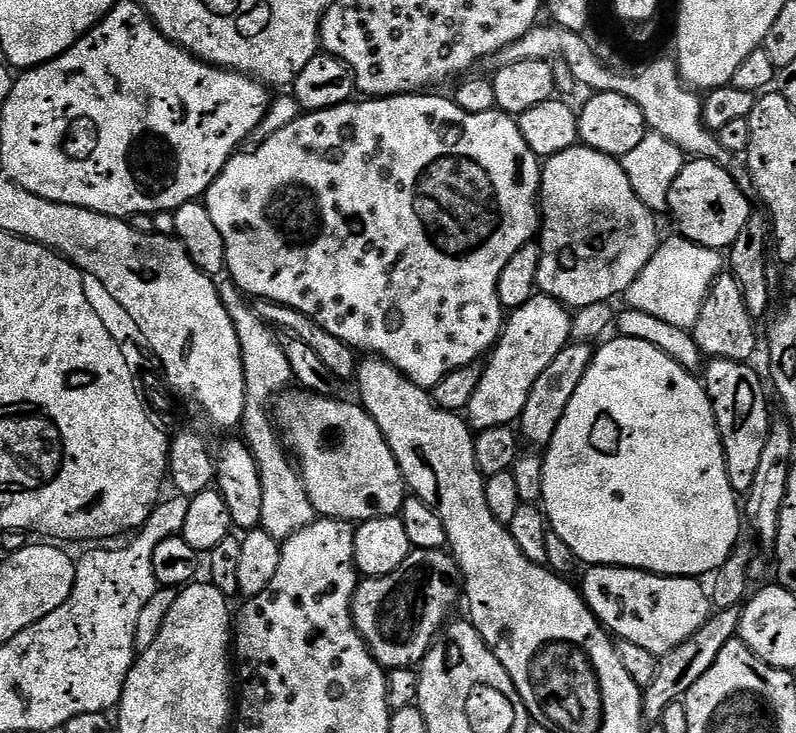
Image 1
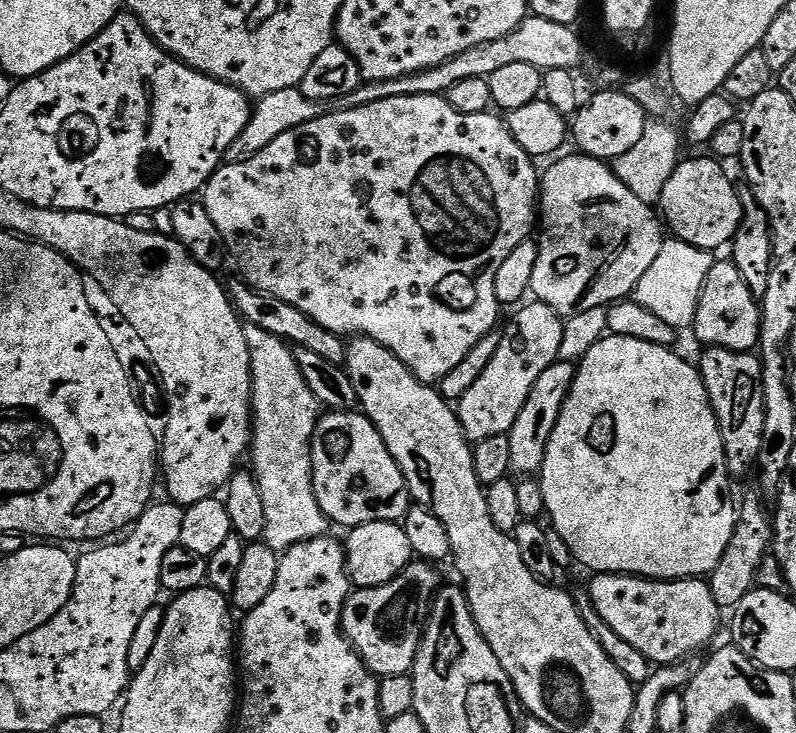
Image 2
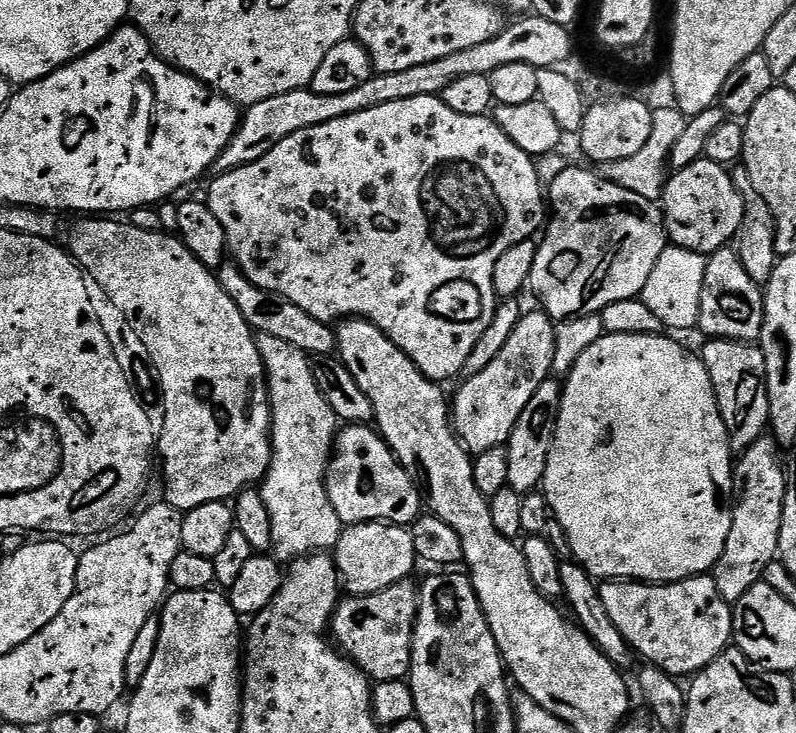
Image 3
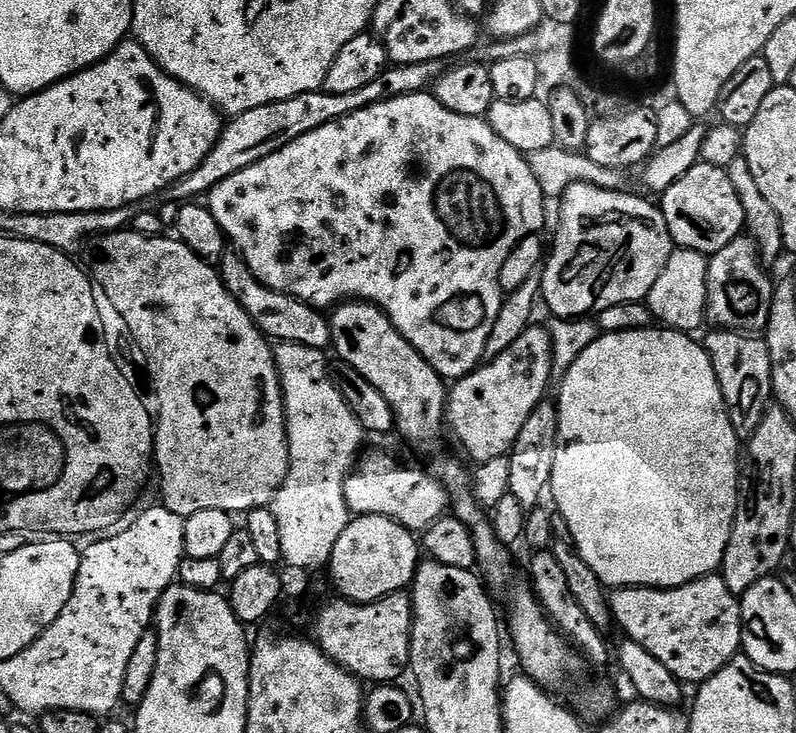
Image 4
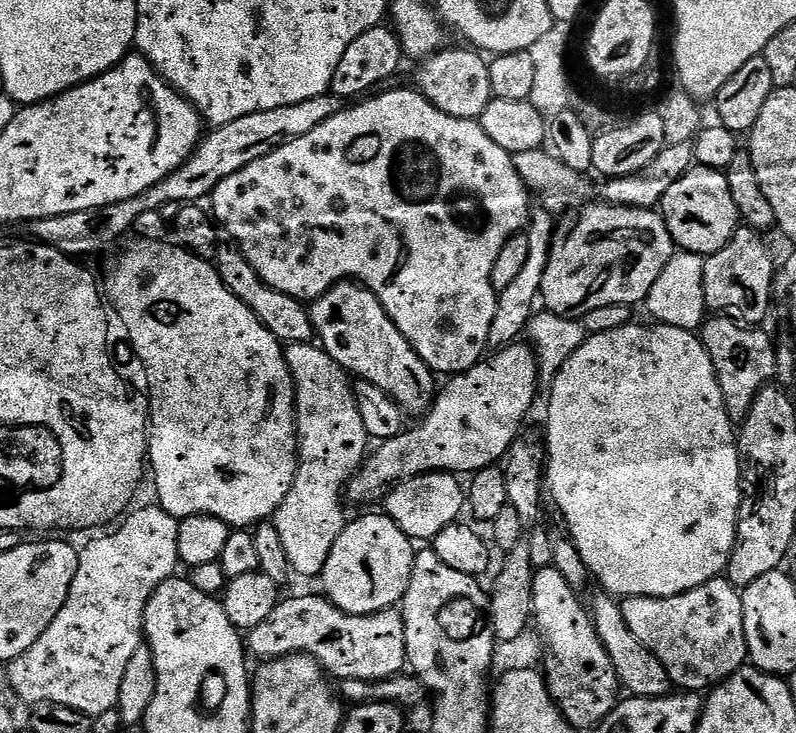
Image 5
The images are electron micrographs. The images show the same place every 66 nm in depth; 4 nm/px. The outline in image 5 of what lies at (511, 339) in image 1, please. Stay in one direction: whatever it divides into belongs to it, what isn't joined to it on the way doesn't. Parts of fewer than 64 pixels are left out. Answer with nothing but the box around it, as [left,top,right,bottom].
[346,342,540,504]

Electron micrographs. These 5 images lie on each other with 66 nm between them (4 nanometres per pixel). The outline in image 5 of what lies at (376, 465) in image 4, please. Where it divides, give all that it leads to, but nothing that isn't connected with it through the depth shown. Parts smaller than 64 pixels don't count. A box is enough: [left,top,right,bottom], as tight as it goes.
[382,472,466,542]

